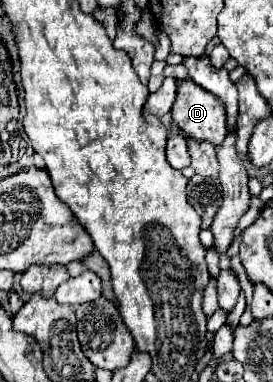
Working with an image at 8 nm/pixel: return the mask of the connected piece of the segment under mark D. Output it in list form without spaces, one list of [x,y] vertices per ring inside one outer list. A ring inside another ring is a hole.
[[[192,80],[178,84],[176,102],[172,106],[174,124],[194,140],[206,140],[212,146],[220,146],[226,138],[226,112],[218,106],[218,100],[204,88],[198,88]]]

